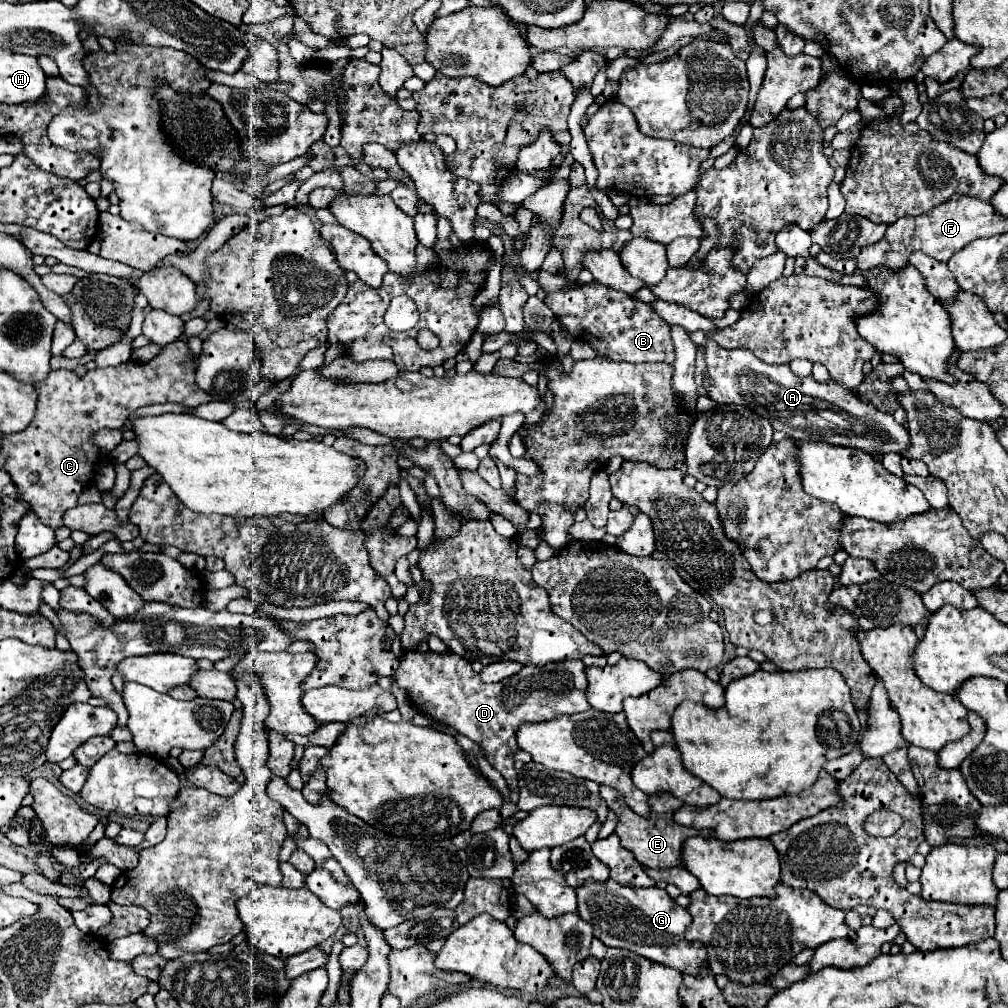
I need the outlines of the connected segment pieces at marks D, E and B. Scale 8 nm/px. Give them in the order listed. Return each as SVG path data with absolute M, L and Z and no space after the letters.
M433 650L405 652L395 672L395 680L399 688L409 692L411 702L421 714L443 722L477 742L485 750L487 762L503 774L513 792L519 792L517 770L513 766L513 756L521 750L515 744L517 728L521 728L521 724L555 720L557 716L569 716L591 708L585 696L587 680L585 664L581 660L551 662L545 666L523 666L517 676L497 684L483 684L479 674L473 672L471 662L451 650L443 654Z
M601 786L601 796L605 798L607 806L619 816L619 824L615 828L615 834L621 838L621 846L631 850L635 854L635 858L639 860L641 866L645 868L655 868L655 870L663 870L663 868L675 868L675 866L683 866L681 860L681 844L689 838L689 836L703 836L703 838L711 838L713 832L707 830L697 830L697 828L689 828L689 826L681 826L673 820L673 812L677 812L683 804L681 800L677 800L675 796L669 794L661 794L661 796L649 796L649 804L651 804L651 818L643 818L639 814L635 814L623 800L621 792L609 788L609 786Z
M539 270L539 286L547 294L545 304L555 312L555 318L563 324L563 328L575 340L587 342L597 352L597 356L619 360L619 362L625 360L625 362L665 362L665 364L671 364L675 360L675 350L673 350L673 342L671 342L669 324L653 310L651 304L641 302L637 298L631 298L623 292L615 292L611 288L605 288L599 282L587 282L587 284L581 284L581 286L579 284L571 286L569 280L565 282L565 278L543 272L543 270Z

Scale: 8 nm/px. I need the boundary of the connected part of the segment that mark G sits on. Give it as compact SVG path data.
M611 878L607 882L589 880L577 888L577 900L579 916L593 926L595 938L605 946L627 948L679 972L693 972L693 976L697 976L701 968L709 968L709 964L705 964L705 944L689 944L689 940L685 940L685 928L689 920L693 920L689 910L675 904L663 888L629 888Z

